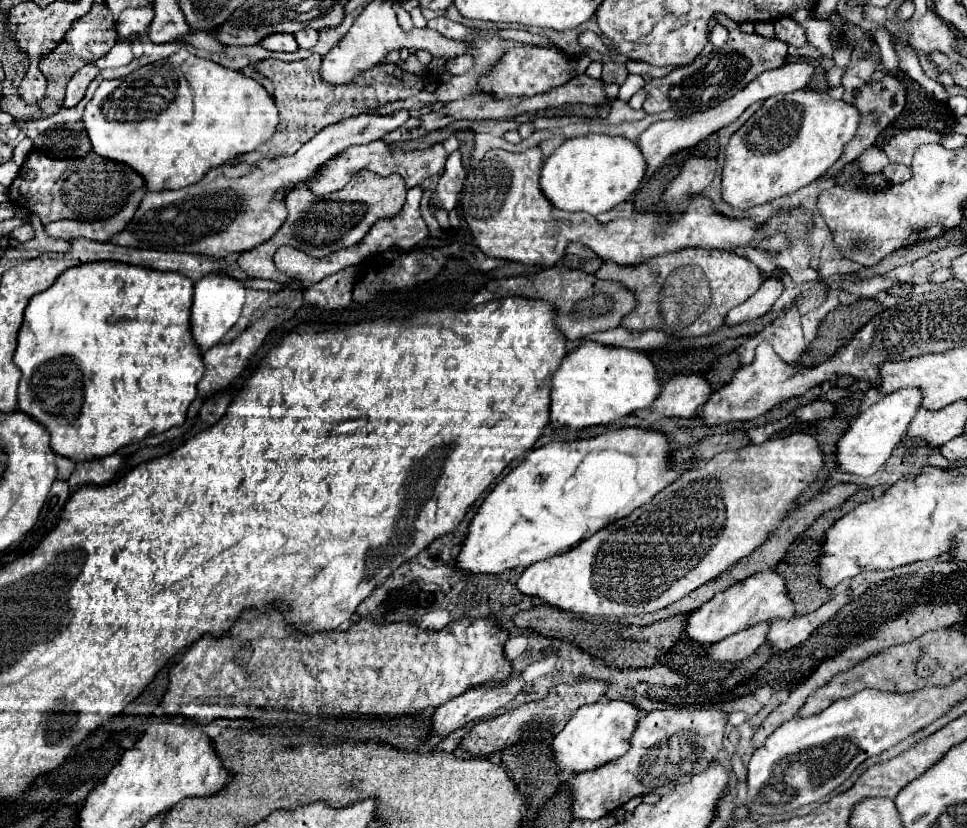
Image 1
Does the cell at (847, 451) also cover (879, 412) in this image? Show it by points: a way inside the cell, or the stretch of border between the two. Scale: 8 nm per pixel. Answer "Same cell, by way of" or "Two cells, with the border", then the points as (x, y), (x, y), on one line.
Same cell, by way of (866, 432)

